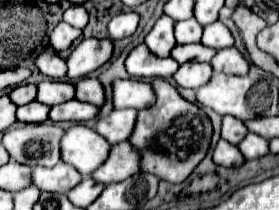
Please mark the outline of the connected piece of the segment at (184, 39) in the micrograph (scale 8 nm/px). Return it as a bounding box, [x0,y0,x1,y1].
[175,18,203,44]

